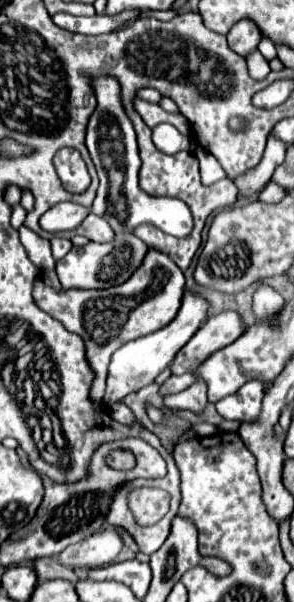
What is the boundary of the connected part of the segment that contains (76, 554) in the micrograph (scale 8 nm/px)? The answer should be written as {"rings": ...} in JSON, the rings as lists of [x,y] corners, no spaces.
{"rings":[[[101,530],[89,540],[71,544],[59,554],[59,562],[69,568],[101,568],[115,560],[121,550],[121,538],[115,530]]]}

